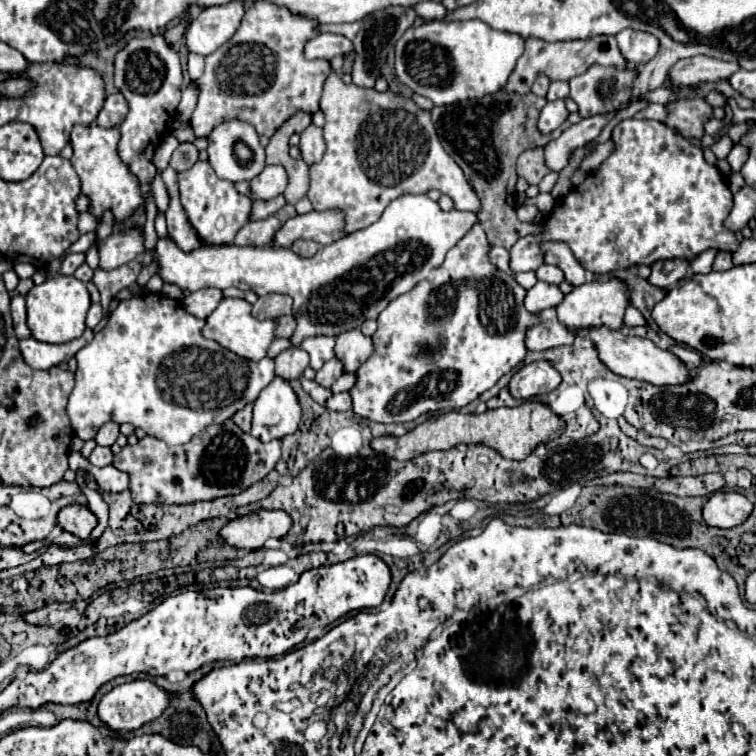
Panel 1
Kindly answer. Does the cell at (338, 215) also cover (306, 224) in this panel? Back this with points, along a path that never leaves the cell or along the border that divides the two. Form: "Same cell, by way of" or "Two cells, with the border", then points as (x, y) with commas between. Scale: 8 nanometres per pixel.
Same cell, by way of (322, 224)

